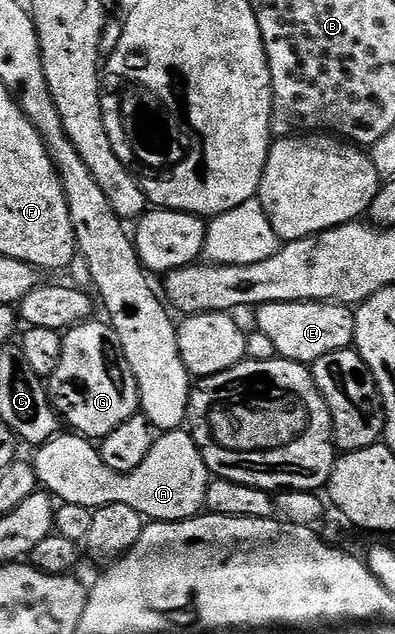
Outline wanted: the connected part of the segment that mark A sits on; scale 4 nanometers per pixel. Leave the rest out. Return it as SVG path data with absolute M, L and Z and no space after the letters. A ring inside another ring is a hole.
M185 429L162 432L154 440L151 451L147 453L138 469L125 474L111 469L103 461L100 450L92 440L71 431L59 433L55 438L49 439L34 452L34 455L32 464L38 484L61 503L79 505L92 511L102 508L103 505L128 505L140 513L142 518L164 523L191 519L204 510L211 472L203 461L200 449L195 445L192 432Z

